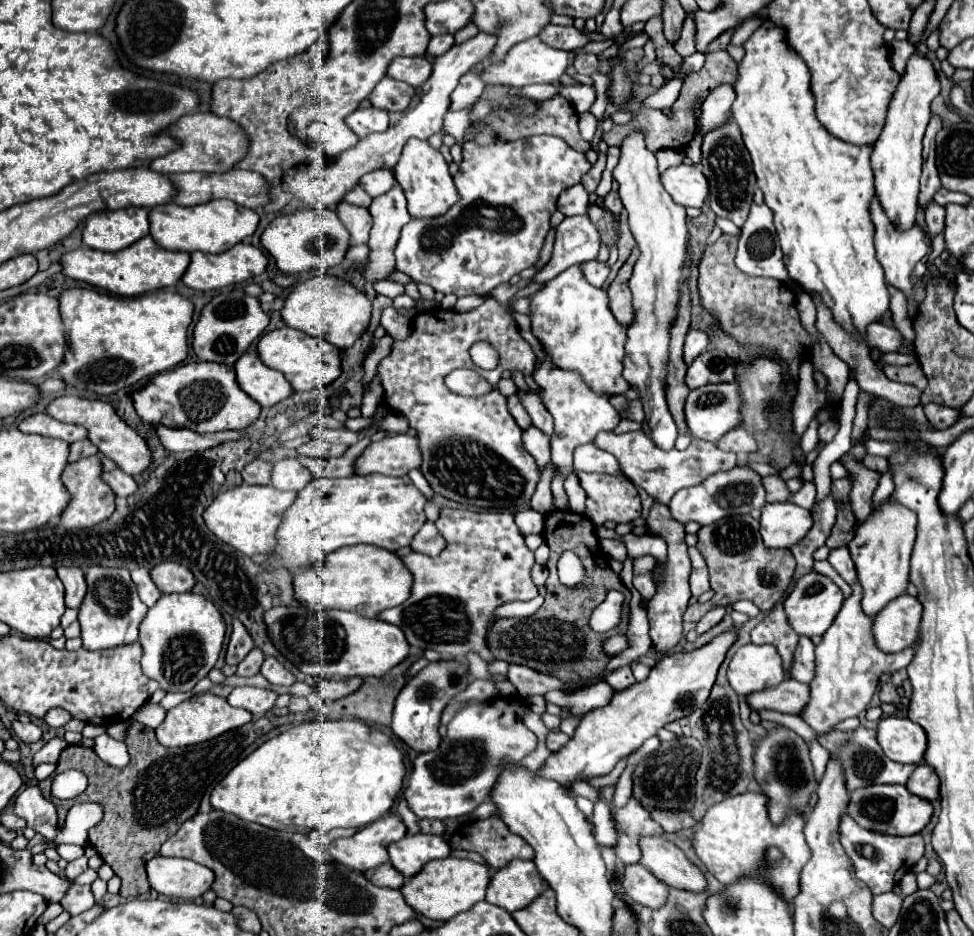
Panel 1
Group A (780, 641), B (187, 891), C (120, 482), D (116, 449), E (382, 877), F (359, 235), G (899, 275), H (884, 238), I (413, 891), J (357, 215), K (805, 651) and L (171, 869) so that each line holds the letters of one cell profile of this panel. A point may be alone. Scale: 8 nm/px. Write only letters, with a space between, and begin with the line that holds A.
A
B L
C
D
E
F J
G H
I
K

